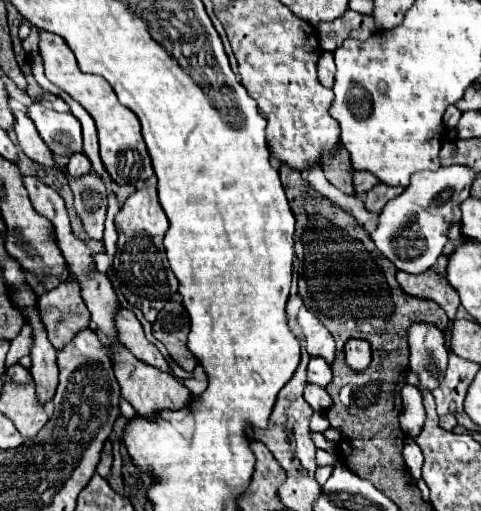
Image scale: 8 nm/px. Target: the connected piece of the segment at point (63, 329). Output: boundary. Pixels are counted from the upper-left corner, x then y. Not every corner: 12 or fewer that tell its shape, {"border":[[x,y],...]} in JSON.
{"border":[[76,282],[38,296],[48,340],[62,350],[90,312]]}

